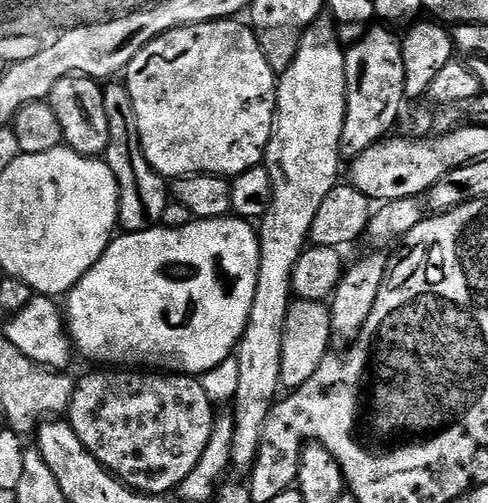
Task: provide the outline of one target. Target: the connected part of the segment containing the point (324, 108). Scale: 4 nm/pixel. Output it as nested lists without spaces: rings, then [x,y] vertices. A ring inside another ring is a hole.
[[[321,18],[313,22],[306,30],[306,34],[302,34],[302,42],[296,51],[294,62],[290,62],[290,66],[285,72],[279,73],[278,83],[276,85],[276,120],[272,123],[272,137],[268,143],[268,150],[264,153],[263,167],[267,168],[270,174],[270,182],[272,183],[272,201],[268,207],[268,213],[261,216],[258,221],[258,235],[260,237],[260,265],[258,266],[258,286],[254,290],[254,306],[250,306],[250,318],[246,322],[246,330],[242,334],[239,344],[236,345],[234,358],[238,362],[238,390],[234,401],[234,438],[232,439],[232,461],[231,467],[244,468],[251,470],[256,465],[256,454],[258,446],[262,440],[262,430],[266,426],[266,418],[270,405],[277,399],[278,393],[281,391],[280,370],[282,368],[282,346],[284,345],[284,330],[288,321],[288,310],[293,303],[292,295],[292,275],[294,274],[294,266],[298,266],[298,258],[304,253],[304,249],[309,247],[310,237],[312,235],[312,227],[314,226],[314,218],[318,214],[318,206],[322,206],[322,202],[326,202],[326,194],[330,194],[330,190],[336,187],[338,177],[342,172],[342,157],[340,154],[340,139],[342,138],[342,126],[346,118],[346,66],[344,65],[345,45],[342,43],[339,34],[336,32],[336,26],[331,19]]]

